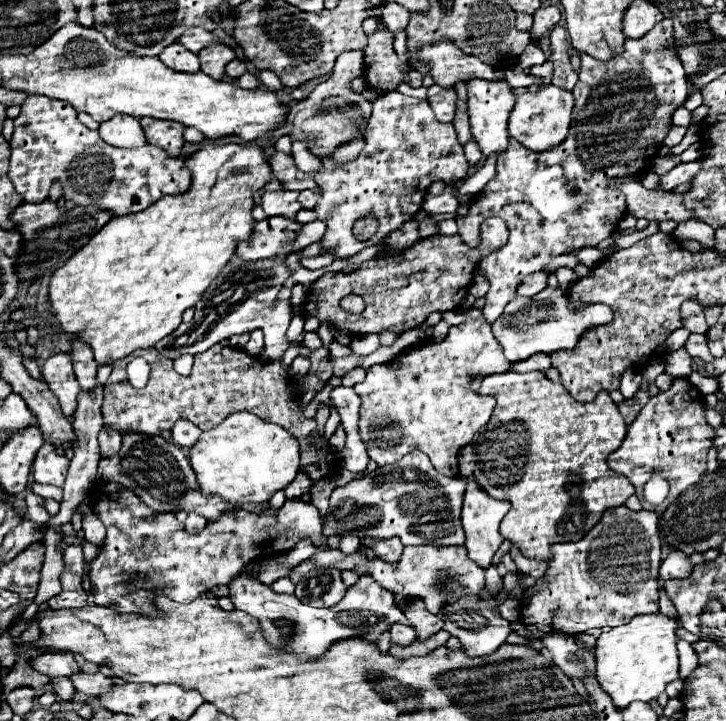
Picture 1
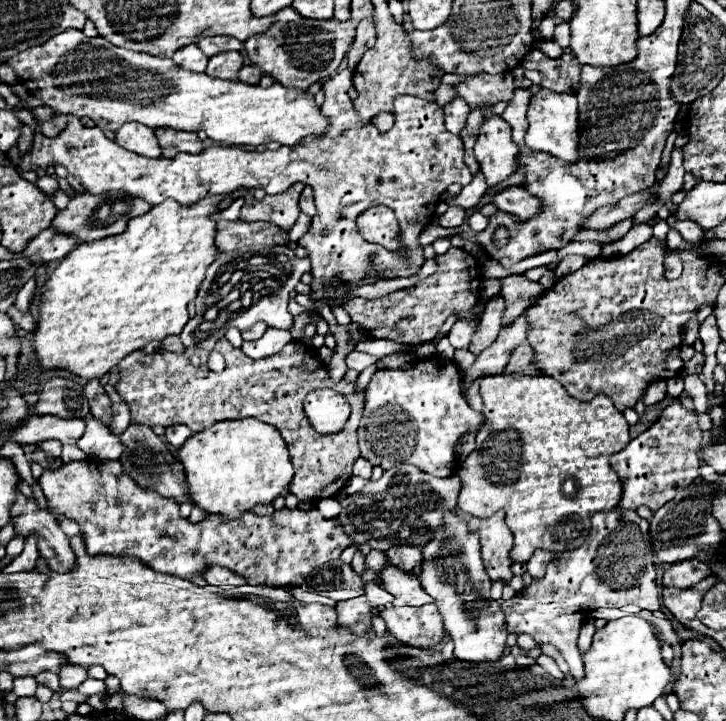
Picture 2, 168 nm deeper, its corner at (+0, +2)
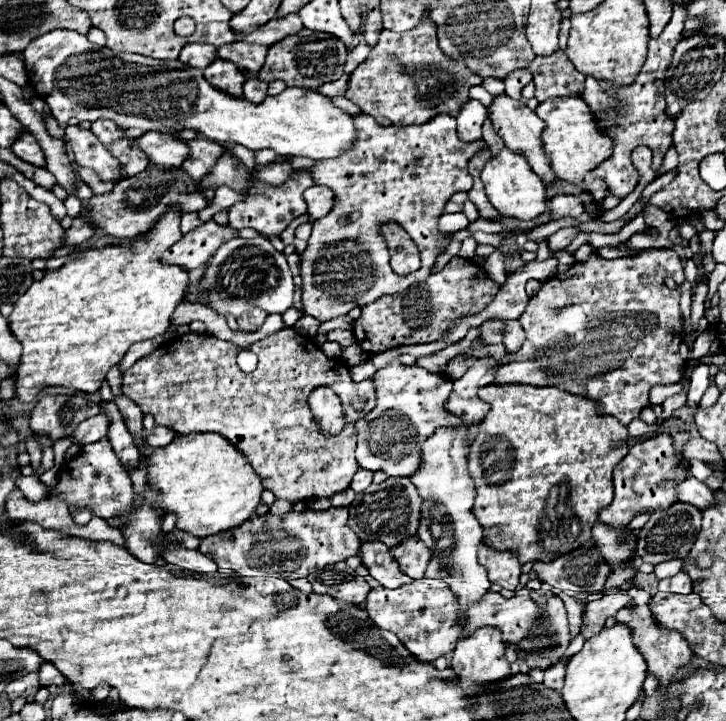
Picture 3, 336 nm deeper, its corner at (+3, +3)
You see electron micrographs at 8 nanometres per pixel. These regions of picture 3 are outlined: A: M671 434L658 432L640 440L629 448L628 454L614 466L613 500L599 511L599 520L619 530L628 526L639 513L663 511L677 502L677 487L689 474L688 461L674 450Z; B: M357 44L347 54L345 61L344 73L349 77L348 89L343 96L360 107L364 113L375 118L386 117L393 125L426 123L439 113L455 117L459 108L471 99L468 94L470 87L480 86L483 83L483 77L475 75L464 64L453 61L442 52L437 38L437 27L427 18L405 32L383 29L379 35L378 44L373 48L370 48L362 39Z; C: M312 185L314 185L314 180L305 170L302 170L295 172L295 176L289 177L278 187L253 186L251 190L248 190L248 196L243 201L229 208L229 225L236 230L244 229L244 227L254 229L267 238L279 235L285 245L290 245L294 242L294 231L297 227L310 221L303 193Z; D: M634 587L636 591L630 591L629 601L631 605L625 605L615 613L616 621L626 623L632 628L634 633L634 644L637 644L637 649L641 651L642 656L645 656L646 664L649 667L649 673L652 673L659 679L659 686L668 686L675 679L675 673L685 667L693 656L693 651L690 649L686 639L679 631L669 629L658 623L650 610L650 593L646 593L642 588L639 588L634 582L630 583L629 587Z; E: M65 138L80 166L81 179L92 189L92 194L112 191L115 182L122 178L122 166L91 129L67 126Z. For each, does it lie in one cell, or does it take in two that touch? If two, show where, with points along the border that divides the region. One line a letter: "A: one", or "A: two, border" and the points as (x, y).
A: one
B: two, border (371, 48), (367, 57), (350, 75)
C: two, border (306, 214), (300, 214), (280, 235)
D: one
E: two, border (80, 168), (86, 167), (91, 169), (103, 181), (114, 182)

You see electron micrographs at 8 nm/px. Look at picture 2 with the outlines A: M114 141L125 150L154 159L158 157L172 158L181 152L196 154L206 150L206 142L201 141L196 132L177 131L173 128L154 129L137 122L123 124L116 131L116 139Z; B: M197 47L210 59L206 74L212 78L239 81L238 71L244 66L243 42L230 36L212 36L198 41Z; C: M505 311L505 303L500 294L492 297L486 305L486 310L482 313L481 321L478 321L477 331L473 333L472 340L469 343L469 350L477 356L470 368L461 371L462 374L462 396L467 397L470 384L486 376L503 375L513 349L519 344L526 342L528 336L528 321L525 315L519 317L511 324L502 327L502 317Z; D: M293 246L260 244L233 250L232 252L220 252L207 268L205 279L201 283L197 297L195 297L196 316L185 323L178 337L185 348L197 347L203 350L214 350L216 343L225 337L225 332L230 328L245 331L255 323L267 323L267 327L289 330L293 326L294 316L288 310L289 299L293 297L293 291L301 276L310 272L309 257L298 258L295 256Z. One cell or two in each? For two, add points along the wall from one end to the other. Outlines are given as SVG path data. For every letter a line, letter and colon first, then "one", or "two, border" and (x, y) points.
A: two, border (155, 129), (154, 132), (163, 156)
B: two, border (242, 54), (235, 50), (227, 50), (212, 55), (209, 58)
C: two, border (502, 327), (495, 339), (477, 356)
D: one

